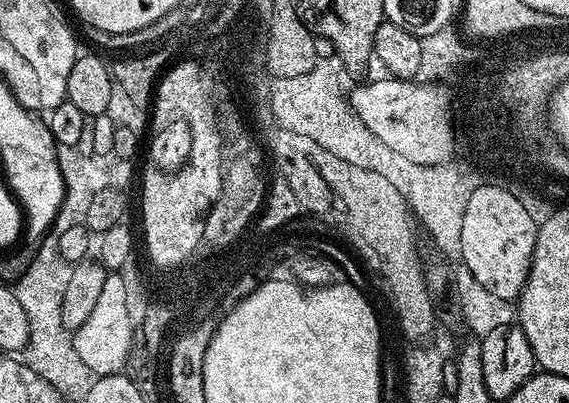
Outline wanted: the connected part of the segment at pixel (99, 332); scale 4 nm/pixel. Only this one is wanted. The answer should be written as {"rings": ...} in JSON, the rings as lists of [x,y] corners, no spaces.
{"rings":[[[106,273],[103,293],[95,303],[95,309],[72,335],[73,347],[75,352],[79,352],[79,360],[87,364],[87,368],[93,375],[120,374],[124,371],[125,361],[133,348],[135,339],[133,313],[126,301],[126,286],[123,285],[120,273]]]}

